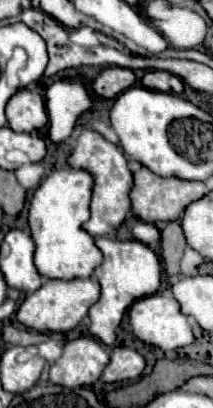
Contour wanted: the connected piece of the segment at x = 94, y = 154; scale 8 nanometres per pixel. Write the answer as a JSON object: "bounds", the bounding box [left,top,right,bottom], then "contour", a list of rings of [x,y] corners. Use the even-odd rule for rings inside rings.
{"bounds":[68,130,132,236],"contour":[[[82,130],[82,134],[76,140],[76,146],[72,148],[68,156],[68,166],[74,170],[84,170],[92,174],[92,202],[90,202],[90,220],[82,226],[92,236],[106,236],[112,234],[126,218],[130,210],[130,188],[132,188],[132,172],[128,170],[126,158],[120,150],[120,146],[108,142],[102,134],[96,130]]]}

